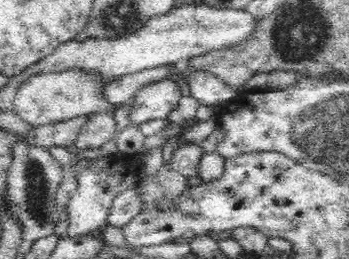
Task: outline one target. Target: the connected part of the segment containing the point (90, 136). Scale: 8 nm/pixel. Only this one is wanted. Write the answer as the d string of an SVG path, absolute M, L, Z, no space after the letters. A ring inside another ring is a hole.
M114 111L93 115L82 126L80 135L76 140L76 148L80 150L98 149L110 140L115 141L119 136Z

